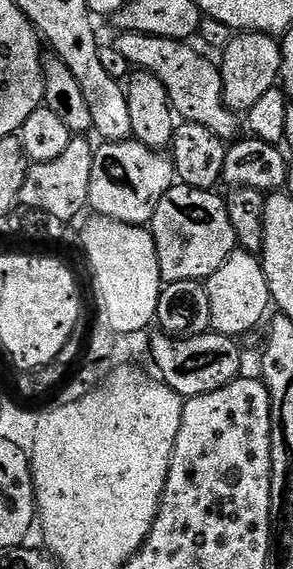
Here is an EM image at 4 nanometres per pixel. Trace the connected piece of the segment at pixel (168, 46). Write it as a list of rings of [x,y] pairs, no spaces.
[[[123,31],[113,40],[113,47],[135,68],[151,71],[168,89],[170,105],[185,122],[204,125],[220,138],[230,141],[239,134],[240,119],[227,107],[222,96],[222,73],[217,62],[205,59],[189,42],[180,39],[152,37],[144,33]]]

